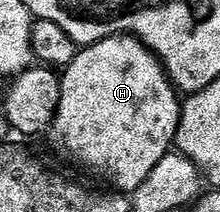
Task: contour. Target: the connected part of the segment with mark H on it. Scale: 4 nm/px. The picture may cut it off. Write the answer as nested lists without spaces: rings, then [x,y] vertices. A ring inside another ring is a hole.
[[[109,36],[83,47],[77,58],[61,73],[60,106],[54,115],[52,132],[78,160],[103,172],[122,194],[132,194],[156,170],[160,158],[171,155],[178,124],[182,121],[180,93],[166,74],[166,67],[134,36]]]

